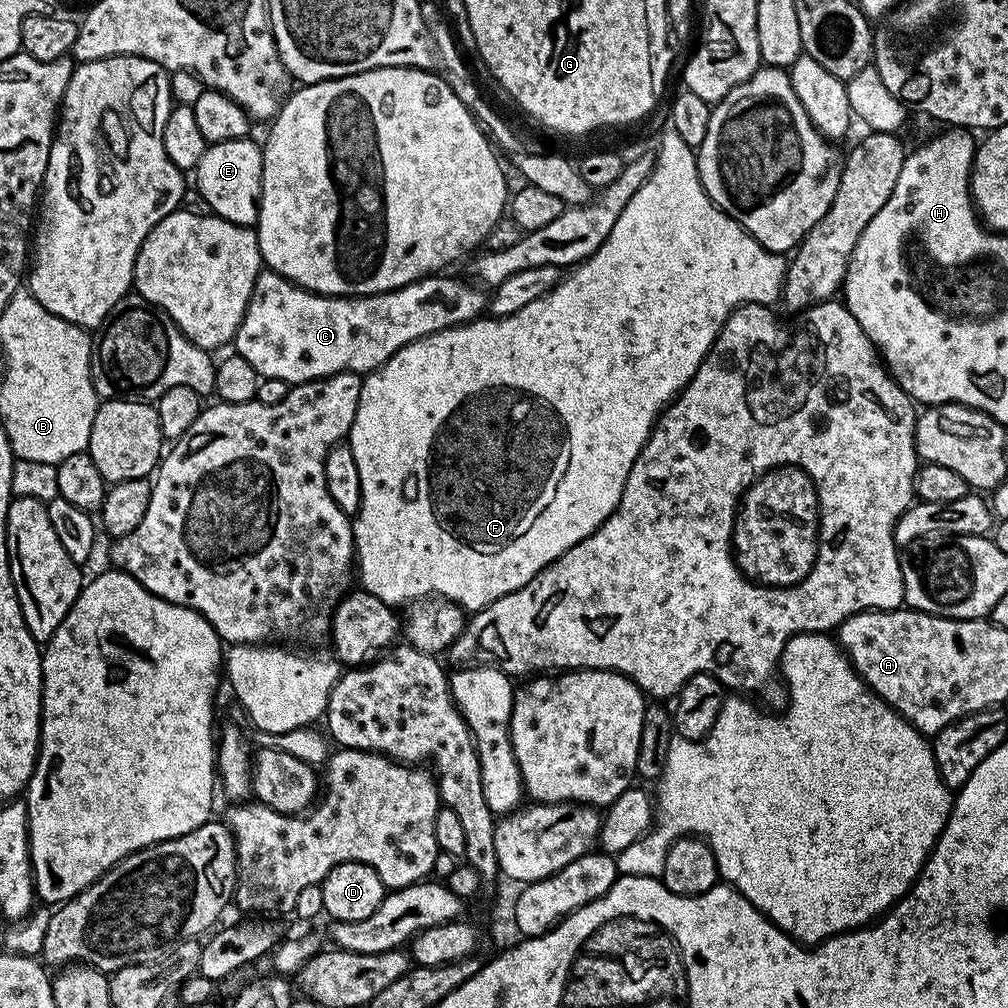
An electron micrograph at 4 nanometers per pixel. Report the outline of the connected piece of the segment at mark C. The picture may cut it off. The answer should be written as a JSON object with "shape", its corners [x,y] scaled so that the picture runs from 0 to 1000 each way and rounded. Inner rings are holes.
{"shape":[[[259,269],[258,275],[252,280],[250,295],[238,326],[234,328],[233,348],[244,355],[248,363],[252,363],[259,375],[276,375],[283,377],[287,383],[302,381],[306,377],[318,377],[320,373],[330,373],[336,369],[367,370],[380,363],[391,350],[407,339],[455,321],[464,321],[481,309],[481,291],[471,281],[440,273],[444,272],[422,274],[419,278],[404,282],[402,286],[377,290],[374,294],[317,294],[289,282],[275,270]]]}

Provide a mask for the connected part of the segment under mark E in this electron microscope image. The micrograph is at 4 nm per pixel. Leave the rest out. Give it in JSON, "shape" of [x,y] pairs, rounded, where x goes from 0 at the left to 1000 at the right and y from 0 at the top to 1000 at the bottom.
{"shape":[[[250,137],[225,139],[207,143],[192,168],[194,187],[207,202],[209,209],[233,222],[253,223],[258,214],[258,186],[260,185],[260,161],[262,153],[257,142]]]}

